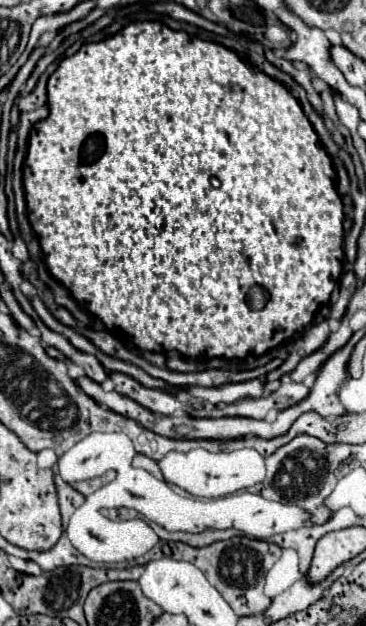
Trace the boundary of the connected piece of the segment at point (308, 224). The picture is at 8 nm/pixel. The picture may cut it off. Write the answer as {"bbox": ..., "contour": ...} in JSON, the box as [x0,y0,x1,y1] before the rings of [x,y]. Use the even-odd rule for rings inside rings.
{"bbox":[23,21,345,359],"contour":[[[139,21],[139,23],[131,23],[131,25],[123,27],[117,35],[113,35],[113,37],[109,37],[105,41],[83,45],[73,57],[63,59],[59,69],[49,77],[47,95],[49,95],[49,101],[47,101],[49,117],[33,125],[33,129],[29,133],[29,149],[27,149],[27,157],[25,157],[25,165],[23,165],[23,185],[25,185],[27,215],[29,215],[33,231],[39,237],[39,243],[41,243],[41,249],[43,249],[43,255],[45,255],[45,263],[47,263],[51,275],[55,279],[59,279],[71,291],[71,295],[75,297],[75,301],[81,307],[85,307],[89,313],[99,317],[109,331],[119,329],[119,331],[127,333],[139,349],[145,349],[145,351],[151,351],[151,353],[171,353],[171,351],[177,351],[183,357],[201,357],[201,355],[205,355],[205,357],[219,357],[219,359],[243,359],[247,353],[263,355],[265,351],[269,351],[269,349],[281,345],[283,341],[291,339],[295,333],[303,331],[309,323],[313,323],[315,313],[319,311],[321,305],[329,303],[329,297],[331,297],[331,293],[335,289],[335,281],[339,279],[339,275],[343,271],[343,263],[341,263],[341,259],[343,259],[343,221],[345,221],[343,201],[341,201],[341,197],[337,193],[337,185],[335,185],[335,177],[337,175],[333,171],[329,155],[325,153],[317,133],[313,131],[311,123],[307,121],[307,117],[305,117],[301,105],[297,103],[297,99],[279,81],[271,79],[263,71],[259,75],[257,67],[247,65],[243,59],[239,59],[239,55],[235,51],[231,51],[231,49],[227,49],[223,45],[189,37],[185,31],[173,31],[173,29],[169,29],[167,25],[163,25],[159,21]],[[253,285],[263,287],[267,291],[267,295],[269,295],[265,307],[259,309],[259,311],[251,309],[249,303],[247,303],[247,295],[249,295],[249,289]]]}

